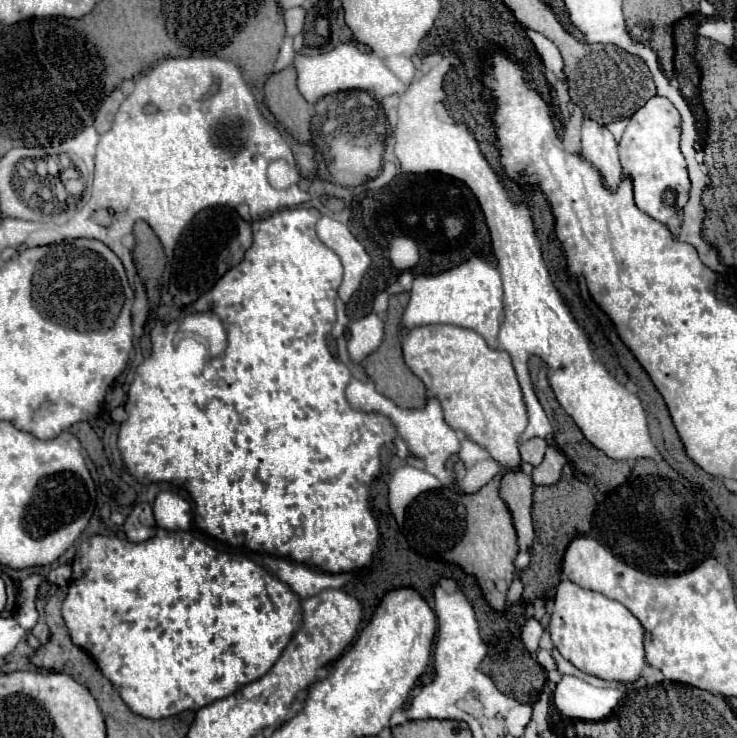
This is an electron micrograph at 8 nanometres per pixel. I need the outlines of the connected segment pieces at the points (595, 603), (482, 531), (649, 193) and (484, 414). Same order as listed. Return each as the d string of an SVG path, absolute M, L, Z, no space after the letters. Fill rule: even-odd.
M561 579L551 603L549 633L559 653L579 671L605 681L635 681L645 665L643 625L621 603Z
M501 473L473 495L463 495L457 491L455 495L451 495L451 503L455 503L455 507L463 503L463 515L459 515L459 519L463 519L463 527L467 527L467 535L459 539L459 547L455 547L451 555L455 555L457 565L461 565L467 573L477 577L489 605L497 611L505 611L507 589L515 577L513 561L519 553L519 547L517 547L517 533L513 527L511 513L505 501L499 497L499 481L501 481Z
M651 97L631 119L619 141L619 157L625 175L633 183L635 203L641 211L653 219L667 223L675 213L679 213L685 197L689 195L689 177L685 157L679 149L681 137L681 115L675 105L665 97ZM671 191L675 201L669 205L665 193Z
M457 325L415 327L403 337L403 357L407 367L439 399L445 421L491 451L491 457L505 467L519 467L517 439L527 427L527 411L517 383L511 357L491 349L485 339Z

